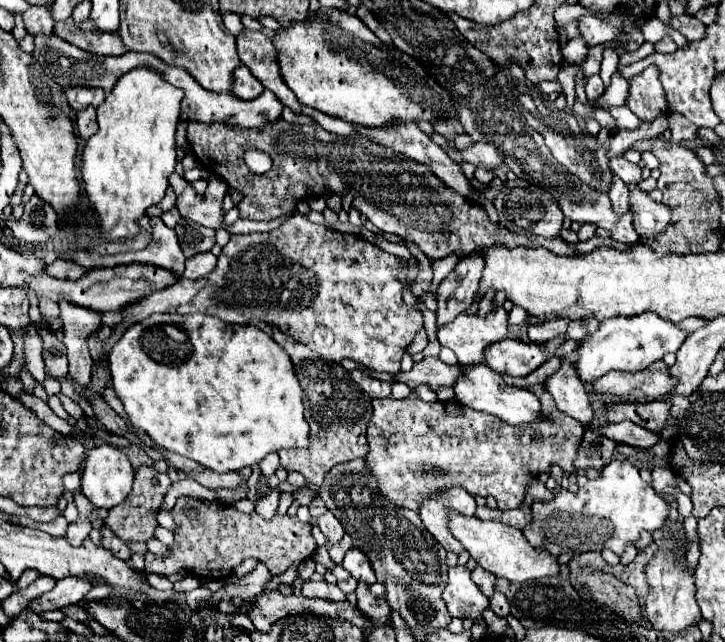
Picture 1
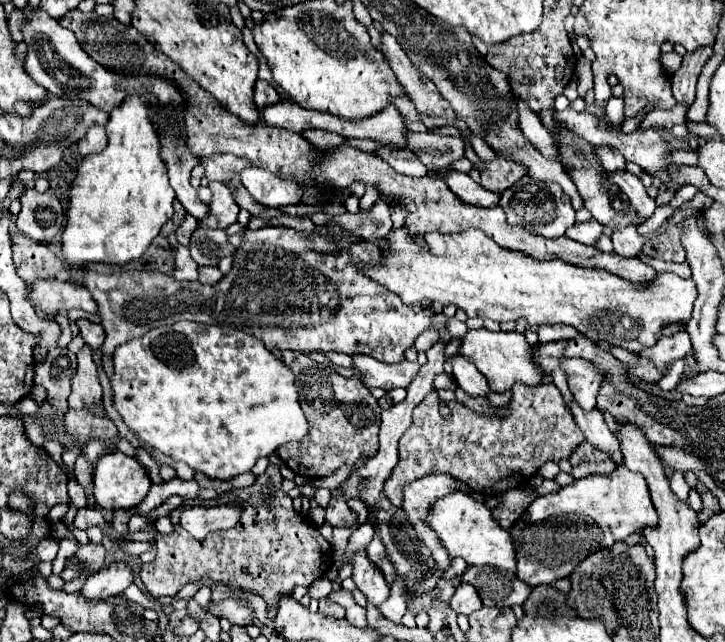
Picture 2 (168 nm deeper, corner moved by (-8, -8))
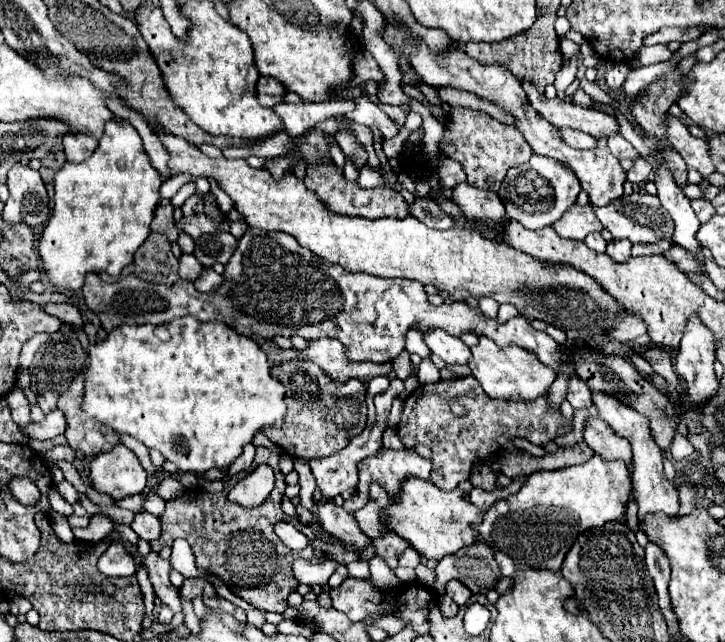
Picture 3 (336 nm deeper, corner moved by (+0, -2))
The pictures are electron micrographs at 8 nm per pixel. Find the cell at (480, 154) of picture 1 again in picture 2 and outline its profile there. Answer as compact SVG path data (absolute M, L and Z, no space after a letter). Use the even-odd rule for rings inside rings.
M434 132L424 134L408 134L410 148L416 150L418 158L424 166L432 166L432 170L438 170L440 166L448 166L456 160L466 158L464 140L462 138L446 138Z

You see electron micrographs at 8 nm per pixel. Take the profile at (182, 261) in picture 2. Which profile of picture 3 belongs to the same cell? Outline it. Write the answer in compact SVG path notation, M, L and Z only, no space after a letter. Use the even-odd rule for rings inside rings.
M182 254L182 258L180 258L180 278L182 278L182 280L194 282L194 280L200 276L202 270L204 270L204 266L202 266L194 256Z

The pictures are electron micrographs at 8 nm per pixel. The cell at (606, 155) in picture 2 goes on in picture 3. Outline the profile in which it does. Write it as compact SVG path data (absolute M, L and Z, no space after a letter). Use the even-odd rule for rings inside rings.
M562 128L558 130L562 140L566 140L566 144L570 148L578 148L578 150L590 150L590 148L596 148L596 138L594 136L588 136L584 132L578 132L578 130L570 130L570 128Z

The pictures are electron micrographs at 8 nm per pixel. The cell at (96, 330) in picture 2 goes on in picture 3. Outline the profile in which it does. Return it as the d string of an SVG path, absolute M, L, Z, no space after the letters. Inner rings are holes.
M42 304L40 306L44 312L60 318L62 322L74 324L74 326L82 326L82 316L78 312L78 308L74 304Z

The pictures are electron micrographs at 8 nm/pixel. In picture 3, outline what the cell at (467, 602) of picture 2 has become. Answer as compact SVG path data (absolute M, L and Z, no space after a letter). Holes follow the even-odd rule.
M450 580L444 590L446 590L446 594L448 594L458 606L464 606L466 600L472 596L472 592L470 592L464 584L460 584L458 580Z

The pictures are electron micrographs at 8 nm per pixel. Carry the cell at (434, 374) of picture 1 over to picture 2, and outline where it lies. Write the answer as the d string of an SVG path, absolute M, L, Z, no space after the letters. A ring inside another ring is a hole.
M352 356L356 368L362 372L362 382L366 386L376 386L394 390L394 388L408 388L410 382L418 376L420 364L418 362L400 362L400 364L384 364L370 356Z

